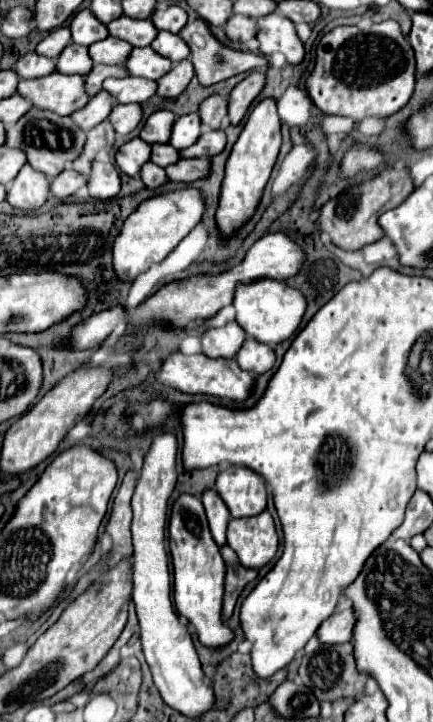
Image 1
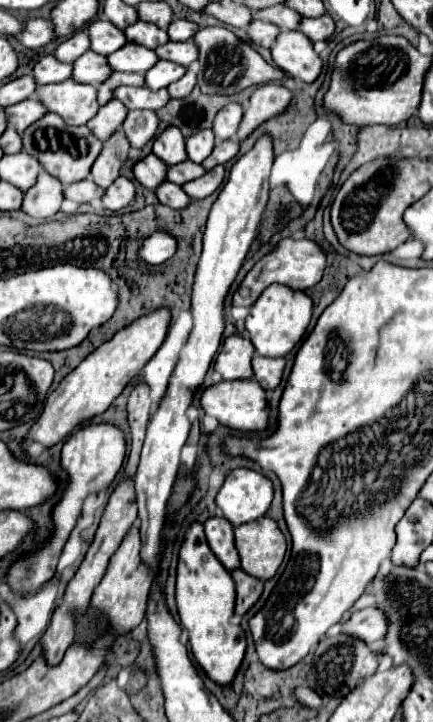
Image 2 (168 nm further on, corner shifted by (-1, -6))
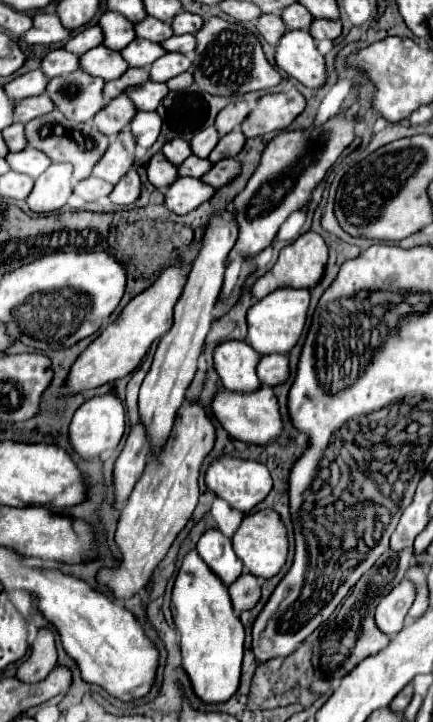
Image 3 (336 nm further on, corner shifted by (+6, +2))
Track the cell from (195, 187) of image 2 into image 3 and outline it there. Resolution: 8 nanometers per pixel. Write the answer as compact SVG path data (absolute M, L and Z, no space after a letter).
M225 158L225 160L219 160L213 166L213 170L209 170L209 174L205 174L201 180L211 184L213 188L221 188L231 180L235 180L239 174L241 174L241 162L237 158Z

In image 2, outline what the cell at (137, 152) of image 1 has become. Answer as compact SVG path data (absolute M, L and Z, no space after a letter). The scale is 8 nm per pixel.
M148 154L146 158L138 160L134 166L132 166L132 174L134 178L148 190L154 190L158 184L162 184L166 178L164 178L164 168L168 168L158 156L154 154Z

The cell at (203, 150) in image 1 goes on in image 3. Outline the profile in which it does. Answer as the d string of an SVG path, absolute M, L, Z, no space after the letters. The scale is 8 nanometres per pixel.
M235 128L233 132L229 132L229 136L223 136L223 138L219 140L217 148L213 148L213 152L209 154L209 160L219 162L219 160L223 160L223 158L235 158L235 156L243 150L245 140L247 140L247 138L243 136L243 132L241 132L239 128Z

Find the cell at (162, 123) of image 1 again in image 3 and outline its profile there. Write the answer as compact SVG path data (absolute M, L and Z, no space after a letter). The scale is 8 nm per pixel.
M171 140L171 142L167 142L163 148L161 148L161 152L165 154L165 158L169 160L169 162L173 162L173 164L181 164L181 160L185 160L185 158L189 158L193 152L191 152L191 146L189 146L189 142L185 142L185 140Z

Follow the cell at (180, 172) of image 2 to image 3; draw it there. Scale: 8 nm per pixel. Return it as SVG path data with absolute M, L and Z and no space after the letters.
M189 156L181 166L179 166L179 176L191 176L191 178L201 178L213 168L211 160L203 160L199 156Z

